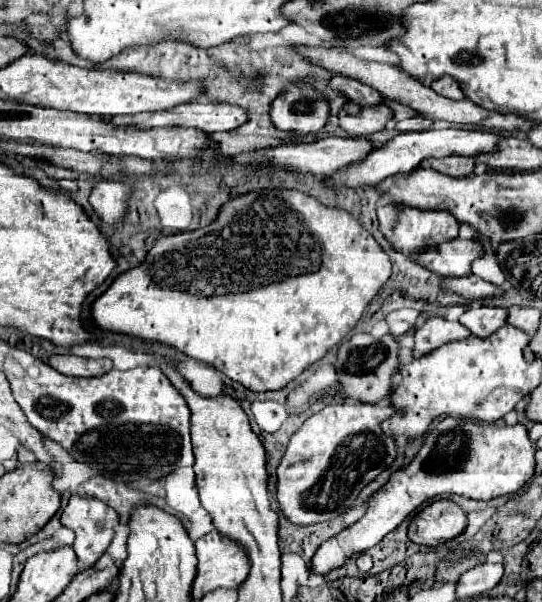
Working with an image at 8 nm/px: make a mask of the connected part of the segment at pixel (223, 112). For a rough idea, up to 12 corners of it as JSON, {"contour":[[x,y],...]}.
{"contour":[[184,103],[170,111],[116,115],[116,125],[232,131],[248,121],[230,103]]}

